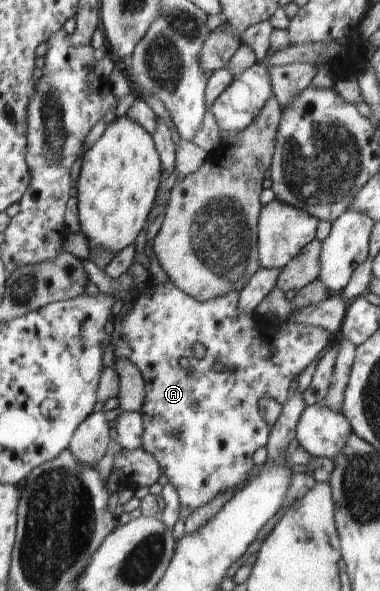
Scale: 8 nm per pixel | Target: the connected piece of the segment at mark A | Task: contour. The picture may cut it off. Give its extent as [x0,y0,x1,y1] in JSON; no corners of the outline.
[110,276,330,519]

